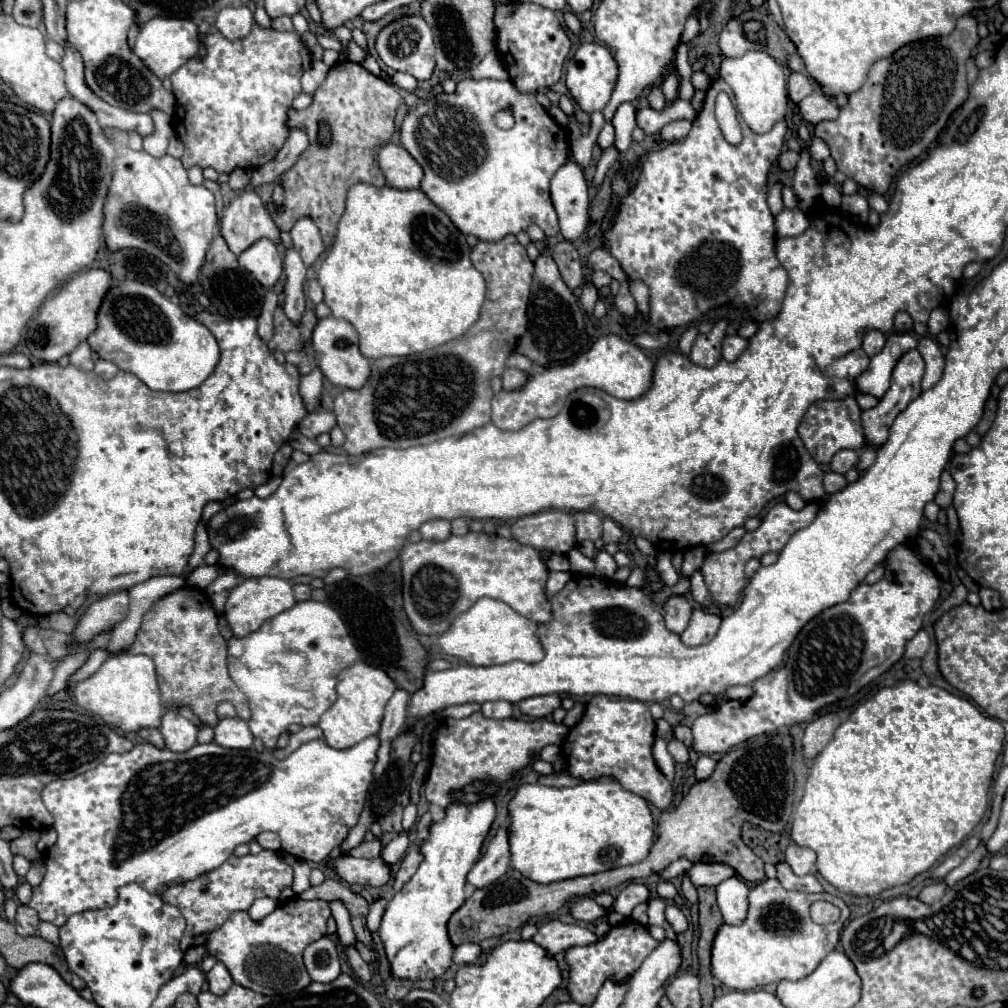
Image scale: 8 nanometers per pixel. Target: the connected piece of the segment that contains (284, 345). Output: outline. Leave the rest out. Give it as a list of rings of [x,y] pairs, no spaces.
[[[282,307],[276,309],[274,313],[274,337],[272,341],[268,341],[268,349],[274,351],[296,351],[302,349],[302,345],[306,345],[310,341],[312,329],[316,325],[316,315],[312,309],[308,309],[304,313],[304,321],[300,325],[292,325],[292,321],[288,321],[288,317],[284,315]]]

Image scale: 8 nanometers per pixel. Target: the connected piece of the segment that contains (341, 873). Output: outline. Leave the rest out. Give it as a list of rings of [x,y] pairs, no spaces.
[[[340,855],[336,859],[330,859],[328,867],[336,871],[336,875],[342,881],[348,883],[380,887],[390,879],[390,867],[380,857],[368,861],[368,859],[356,859],[352,855]]]

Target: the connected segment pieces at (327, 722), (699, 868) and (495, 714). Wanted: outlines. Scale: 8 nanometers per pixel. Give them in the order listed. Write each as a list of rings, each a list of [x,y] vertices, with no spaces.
[[[356,661],[352,667],[346,667],[338,675],[336,703],[320,717],[320,729],[324,731],[324,739],[334,749],[348,749],[356,745],[356,741],[362,741],[364,737],[370,737],[372,733],[380,731],[380,723],[384,717],[384,707],[392,693],[396,691],[396,683],[388,677],[386,671],[372,667],[364,661]]]
[[[694,863],[688,875],[696,887],[712,886],[716,887],[728,877],[734,877],[734,869],[722,863]]]
[[[508,701],[482,703],[482,715],[492,717],[492,719],[510,719],[512,717],[512,705]]]

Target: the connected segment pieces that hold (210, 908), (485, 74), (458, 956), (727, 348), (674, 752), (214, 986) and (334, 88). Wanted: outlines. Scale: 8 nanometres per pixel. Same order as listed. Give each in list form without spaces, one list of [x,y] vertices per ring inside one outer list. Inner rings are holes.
[[[260,851],[258,855],[246,855],[246,857],[228,857],[224,865],[220,865],[214,871],[204,873],[202,877],[196,877],[192,881],[186,881],[182,885],[168,887],[162,893],[162,899],[170,905],[176,905],[184,919],[186,919],[186,931],[182,937],[180,947],[186,951],[196,945],[204,945],[208,935],[222,927],[222,923],[234,913],[234,911],[248,911],[254,899],[258,897],[280,897],[284,887],[292,885],[292,867],[286,865],[278,853],[274,851]]]
[[[490,51],[476,67],[470,69],[472,79],[508,79],[506,69],[500,65],[496,51]]]
[[[464,943],[464,945],[456,947],[456,951],[454,951],[454,963],[458,963],[458,965],[474,963],[480,957],[480,953],[482,953],[480,945],[476,945],[476,943]]]
[[[740,335],[726,337],[724,345],[722,345],[722,355],[724,355],[726,361],[736,361],[746,347],[748,347],[748,339],[744,339]]]
[[[670,741],[668,743],[668,751],[670,751],[670,755],[674,757],[674,761],[678,761],[678,763],[688,763],[688,749],[686,749],[686,745],[682,743],[682,741]]]
[[[216,963],[214,967],[212,967],[212,971],[206,975],[206,979],[208,979],[208,985],[210,985],[210,991],[214,993],[214,995],[224,995],[230,987],[232,987],[232,977],[230,977],[230,973],[228,973],[228,969],[224,967],[224,963]]]
[[[338,61],[328,71],[328,77],[312,99],[314,101],[308,109],[290,109],[288,113],[294,115],[294,127],[304,125],[308,133],[314,133],[314,137],[310,137],[310,145],[300,155],[298,163],[280,177],[286,189],[284,211],[276,213],[272,205],[268,207],[274,223],[284,231],[290,231],[300,217],[312,217],[322,233],[326,249],[330,249],[336,225],[344,211],[348,189],[356,183],[370,183],[376,187],[384,185],[384,175],[376,163],[376,149],[390,141],[394,133],[396,109],[402,99],[394,85],[368,73],[360,63],[352,61]],[[318,115],[328,115],[326,123],[330,125],[330,145],[318,141],[318,119],[324,119]]]

